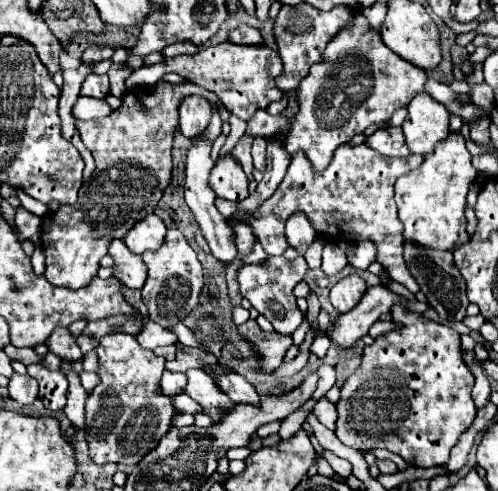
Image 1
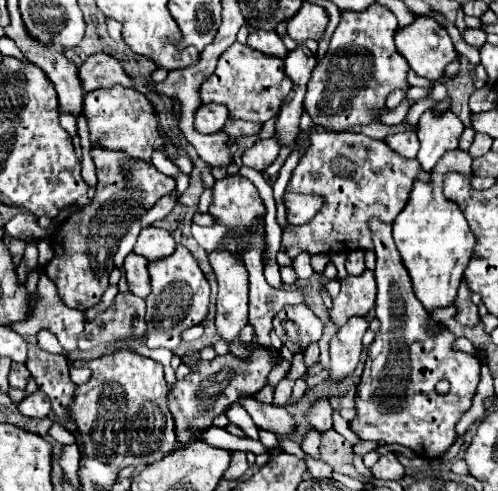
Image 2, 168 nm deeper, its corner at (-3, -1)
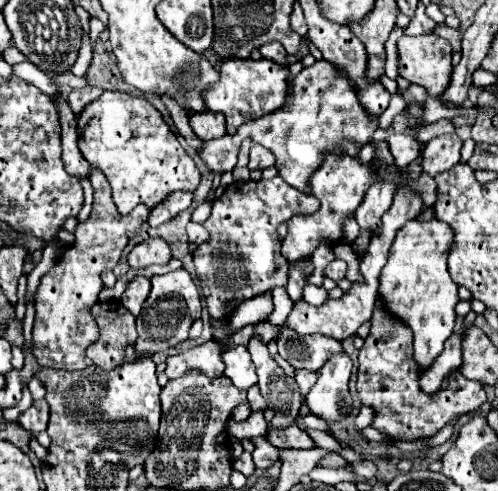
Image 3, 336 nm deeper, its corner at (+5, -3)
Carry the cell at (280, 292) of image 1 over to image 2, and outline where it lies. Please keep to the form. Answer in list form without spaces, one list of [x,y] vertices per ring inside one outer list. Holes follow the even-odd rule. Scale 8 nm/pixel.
[[[284,306],[272,320],[278,338],[288,346],[292,352],[304,350],[310,342],[320,340],[322,336],[322,322],[320,318],[306,306]]]

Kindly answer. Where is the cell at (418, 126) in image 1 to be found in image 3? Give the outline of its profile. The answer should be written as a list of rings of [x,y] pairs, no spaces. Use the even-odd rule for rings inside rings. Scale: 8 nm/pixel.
[[[444,134],[430,140],[422,152],[424,172],[430,176],[442,174],[460,162],[462,140],[456,134]]]

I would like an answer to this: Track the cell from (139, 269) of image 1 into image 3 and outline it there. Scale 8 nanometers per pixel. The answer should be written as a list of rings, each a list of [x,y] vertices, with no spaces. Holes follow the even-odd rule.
[[[136,276],[136,278],[128,284],[126,292],[122,294],[122,304],[124,304],[134,316],[138,316],[140,310],[142,310],[144,300],[148,298],[148,292],[150,292],[150,280],[144,278],[144,276]]]

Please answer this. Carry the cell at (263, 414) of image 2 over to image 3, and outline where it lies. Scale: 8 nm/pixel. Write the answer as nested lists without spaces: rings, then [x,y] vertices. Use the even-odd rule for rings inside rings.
[[[292,424],[292,428],[286,428],[284,432],[270,432],[268,442],[276,448],[302,448],[302,450],[316,448],[312,438],[304,430],[300,430],[296,424]]]

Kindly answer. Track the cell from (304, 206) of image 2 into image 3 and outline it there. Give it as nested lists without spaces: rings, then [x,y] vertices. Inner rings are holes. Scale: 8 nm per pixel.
[[[280,176],[258,182],[232,182],[224,190],[224,194],[212,204],[210,218],[204,222],[208,242],[198,246],[194,254],[196,274],[200,278],[210,318],[220,320],[228,316],[236,304],[264,294],[274,286],[286,286],[290,264],[280,254],[282,242],[278,236],[278,226],[296,214],[314,214],[316,210],[318,200],[314,196],[296,192],[296,188],[286,184]]]

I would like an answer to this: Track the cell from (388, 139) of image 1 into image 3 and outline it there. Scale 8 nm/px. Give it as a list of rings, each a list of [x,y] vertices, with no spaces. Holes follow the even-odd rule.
[[[396,132],[388,138],[388,144],[390,144],[390,152],[400,168],[404,168],[404,164],[410,164],[412,160],[416,160],[416,154],[420,154],[420,142],[412,136],[404,136],[404,134]]]

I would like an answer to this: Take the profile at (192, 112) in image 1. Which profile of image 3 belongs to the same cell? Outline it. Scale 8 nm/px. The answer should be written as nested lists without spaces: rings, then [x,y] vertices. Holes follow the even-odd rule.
[[[206,112],[190,116],[190,126],[200,140],[214,140],[226,136],[226,122],[220,112]]]

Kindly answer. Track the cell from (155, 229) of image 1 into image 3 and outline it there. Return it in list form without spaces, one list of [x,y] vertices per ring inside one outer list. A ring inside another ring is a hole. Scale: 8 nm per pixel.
[[[150,238],[128,254],[128,264],[130,268],[146,268],[152,264],[168,264],[170,258],[170,246],[162,238]]]

